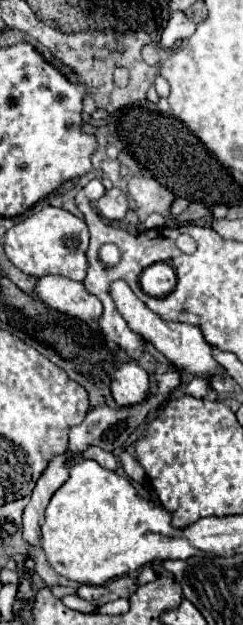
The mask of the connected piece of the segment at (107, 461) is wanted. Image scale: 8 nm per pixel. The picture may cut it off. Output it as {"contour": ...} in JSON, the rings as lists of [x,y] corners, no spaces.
{"contour":[[[99,446],[87,448],[87,450],[83,452],[83,458],[91,458],[91,460],[99,462],[99,464],[101,464],[103,468],[107,468],[107,470],[117,470],[117,458],[115,458],[111,452],[107,452],[107,450],[99,448]]]}

